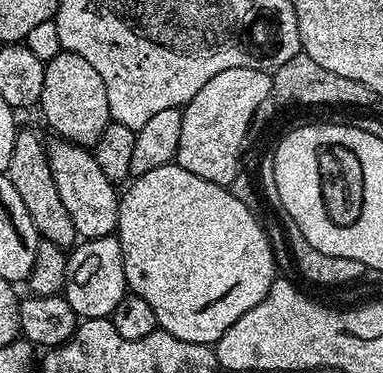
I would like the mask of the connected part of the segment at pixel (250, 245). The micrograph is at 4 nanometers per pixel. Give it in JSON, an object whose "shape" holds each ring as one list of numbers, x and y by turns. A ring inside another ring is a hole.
{"shape":[[175,163,154,167,154,171,139,174,128,187,129,189,125,193,123,190,120,197,120,223,118,226,119,236,124,238,120,242,121,258,128,259,132,253,132,261,125,260,122,265,128,280,127,288,131,292,137,293,142,299,146,299,146,303,150,303,150,307,154,307,156,324,164,332,174,335,178,339,186,339,186,343,215,346,216,341,222,339,225,331,234,327,234,323,238,323,238,319,242,319,242,315,246,315,246,311,250,311,250,307,262,303,262,299,270,291,272,282,277,276,276,265,272,262,272,245,268,242,263,227,256,222,255,215,234,194,228,193,232,191,225,186,210,183,206,179,198,179,198,175,190,175,190,171,186,171],[127,237,132,237,132,245,127,241]]}

